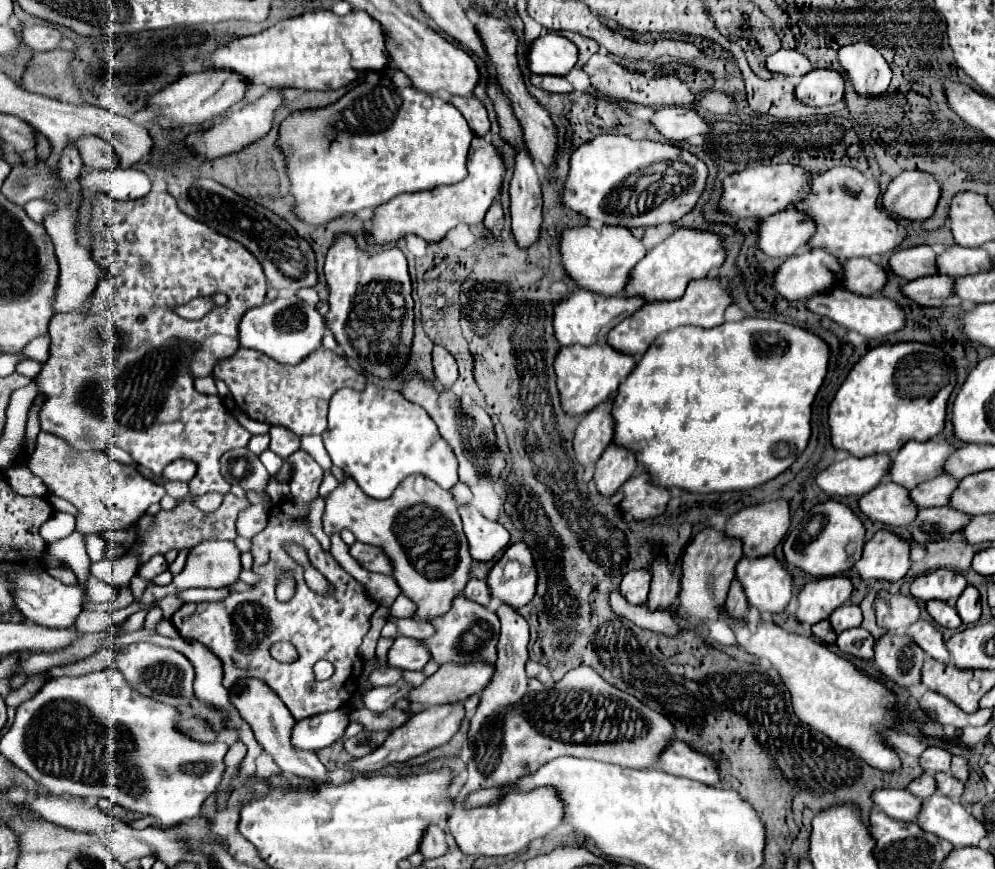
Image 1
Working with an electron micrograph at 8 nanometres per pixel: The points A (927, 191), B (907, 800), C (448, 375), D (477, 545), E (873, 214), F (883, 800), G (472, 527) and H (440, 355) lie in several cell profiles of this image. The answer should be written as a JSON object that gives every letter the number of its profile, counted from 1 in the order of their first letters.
{"A":1,"B":2,"C":3,"D":4,"E":5,"F":2,"G":4,"H":3}

